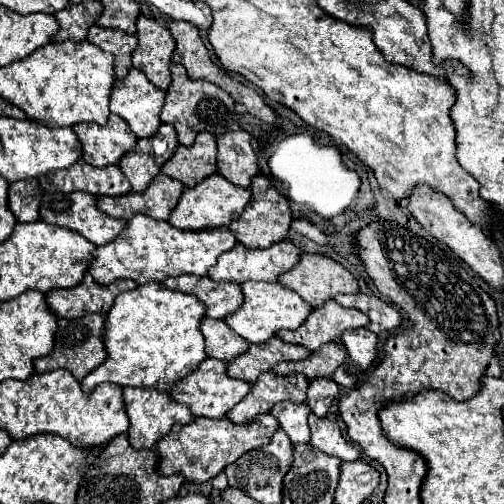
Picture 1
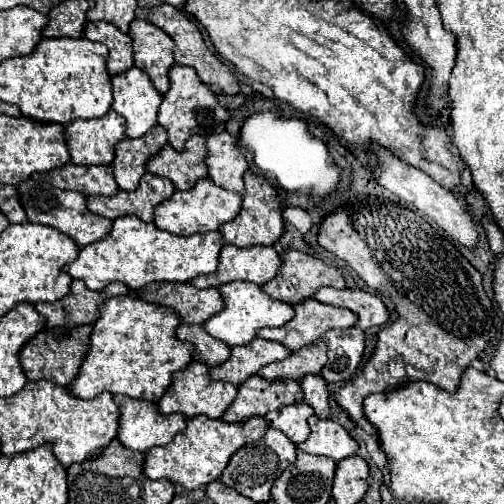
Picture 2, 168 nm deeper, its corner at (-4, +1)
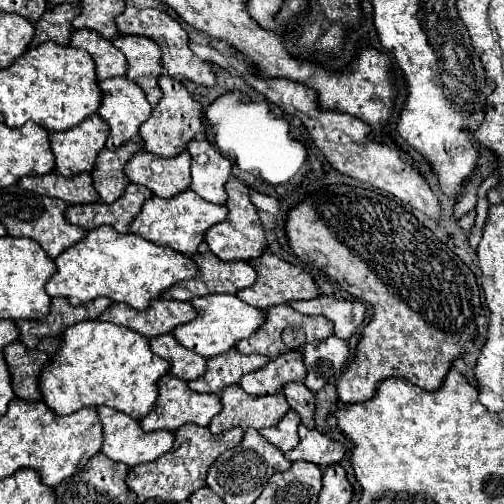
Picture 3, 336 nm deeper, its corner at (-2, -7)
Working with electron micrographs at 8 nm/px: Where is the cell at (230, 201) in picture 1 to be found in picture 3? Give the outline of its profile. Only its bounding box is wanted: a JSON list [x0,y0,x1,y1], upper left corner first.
[130,190,228,256]

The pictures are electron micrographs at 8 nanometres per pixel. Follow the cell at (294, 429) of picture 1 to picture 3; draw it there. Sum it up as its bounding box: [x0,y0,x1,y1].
[260,410,300,452]

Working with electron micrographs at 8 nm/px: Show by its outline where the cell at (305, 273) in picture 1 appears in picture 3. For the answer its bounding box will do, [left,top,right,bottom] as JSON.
[236,252,320,310]

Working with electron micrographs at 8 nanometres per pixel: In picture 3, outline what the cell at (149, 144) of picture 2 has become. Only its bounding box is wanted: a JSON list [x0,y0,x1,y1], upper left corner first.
[92,142,136,204]

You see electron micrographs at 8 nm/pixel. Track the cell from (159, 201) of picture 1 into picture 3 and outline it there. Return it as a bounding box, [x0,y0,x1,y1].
[66,184,152,234]

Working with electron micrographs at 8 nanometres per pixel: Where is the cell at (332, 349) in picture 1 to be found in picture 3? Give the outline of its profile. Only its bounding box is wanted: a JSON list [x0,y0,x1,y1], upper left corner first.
[238,350,306,394]

